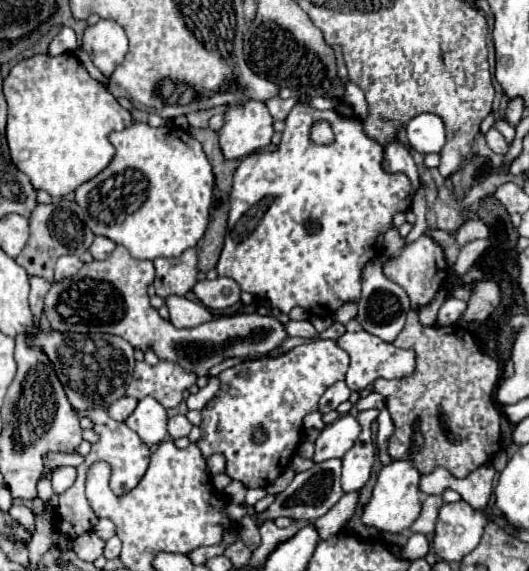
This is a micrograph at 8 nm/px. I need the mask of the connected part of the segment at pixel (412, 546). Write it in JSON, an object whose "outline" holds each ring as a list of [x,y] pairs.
{"outline":[[[411,534],[409,542],[403,546],[403,552],[407,552],[407,554],[427,554],[429,542],[423,534]]]}

